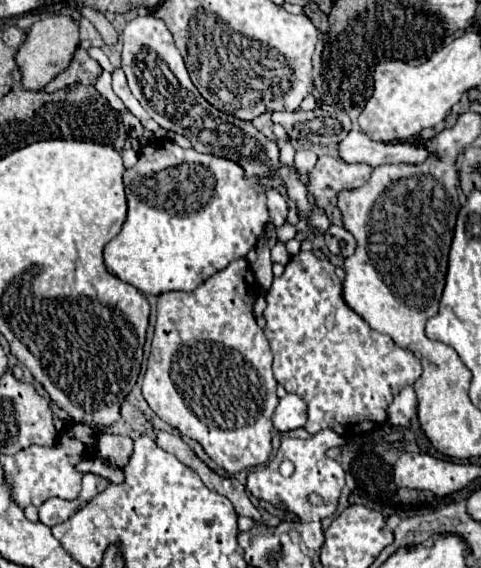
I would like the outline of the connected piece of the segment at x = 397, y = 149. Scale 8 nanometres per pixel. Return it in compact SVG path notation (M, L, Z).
M350 131L348 137L340 143L340 157L346 163L368 163L372 167L386 163L406 163L420 165L430 153L424 145L412 143L380 143L364 135L362 131Z

